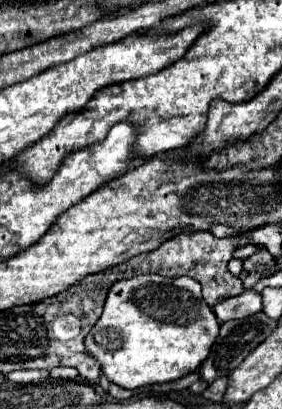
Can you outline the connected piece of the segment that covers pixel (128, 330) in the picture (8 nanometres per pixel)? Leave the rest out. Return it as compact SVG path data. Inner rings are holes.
M137 275L133 279L117 281L105 301L101 319L87 335L87 351L101 363L105 377L125 389L137 389L153 383L167 383L193 373L211 351L215 337L219 335L219 321L213 309L201 297L201 285L191 277L161 277L161 275Z

